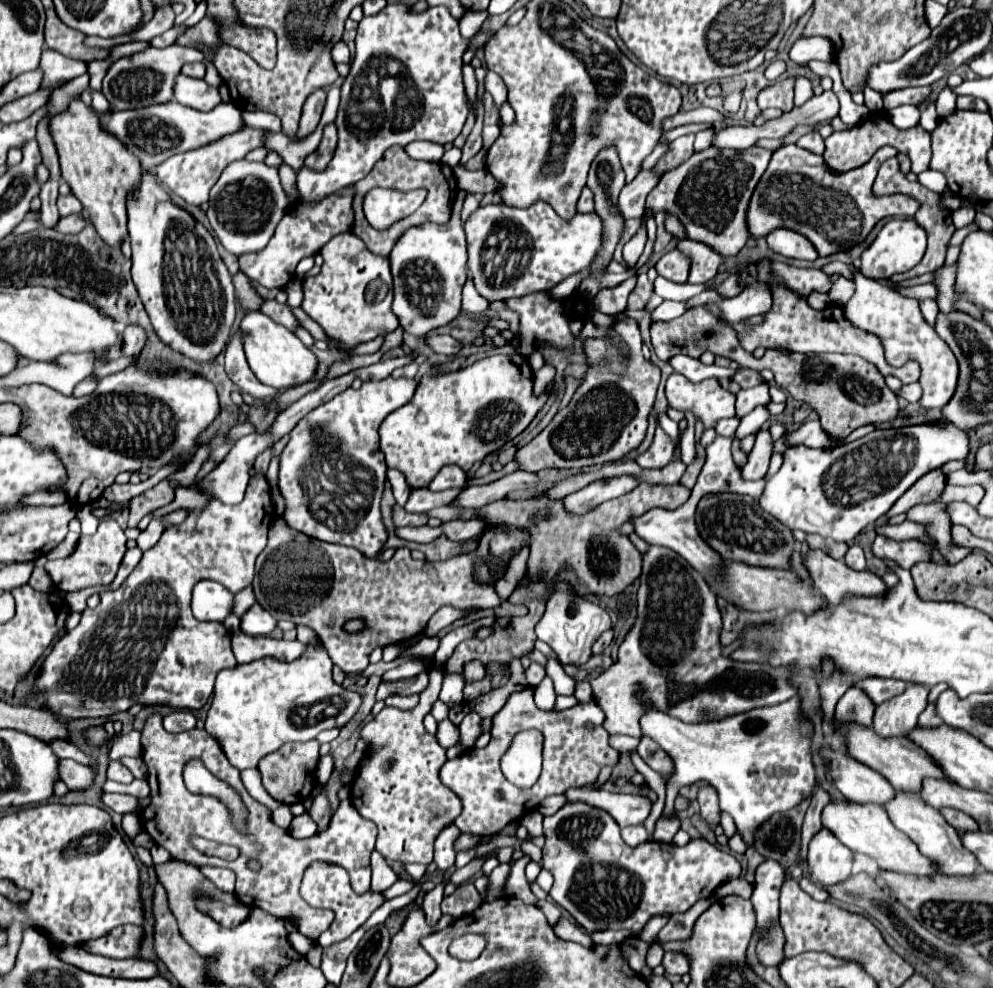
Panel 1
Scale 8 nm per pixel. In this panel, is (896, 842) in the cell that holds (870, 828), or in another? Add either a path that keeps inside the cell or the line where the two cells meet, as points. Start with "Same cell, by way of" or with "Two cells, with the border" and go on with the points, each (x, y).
Same cell, by way of (882, 842)

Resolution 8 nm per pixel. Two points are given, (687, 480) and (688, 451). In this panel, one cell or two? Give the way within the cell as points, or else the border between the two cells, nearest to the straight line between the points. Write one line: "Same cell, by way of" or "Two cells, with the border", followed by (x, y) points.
Two cells, with the border (687, 466), (689, 466), (689, 464), (691, 464), (691, 462), (693, 462), (693, 460), (695, 460), (697, 456), (697, 451), (695, 450), (695, 440)

